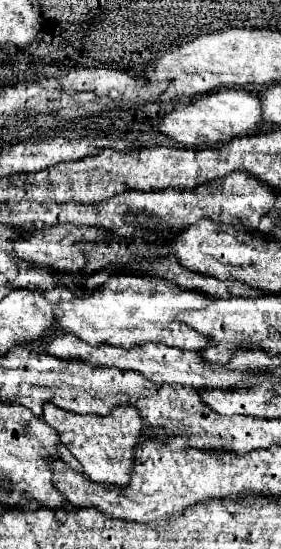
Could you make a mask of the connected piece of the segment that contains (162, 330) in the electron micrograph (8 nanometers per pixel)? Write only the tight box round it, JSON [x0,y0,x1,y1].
[53,273,219,351]

